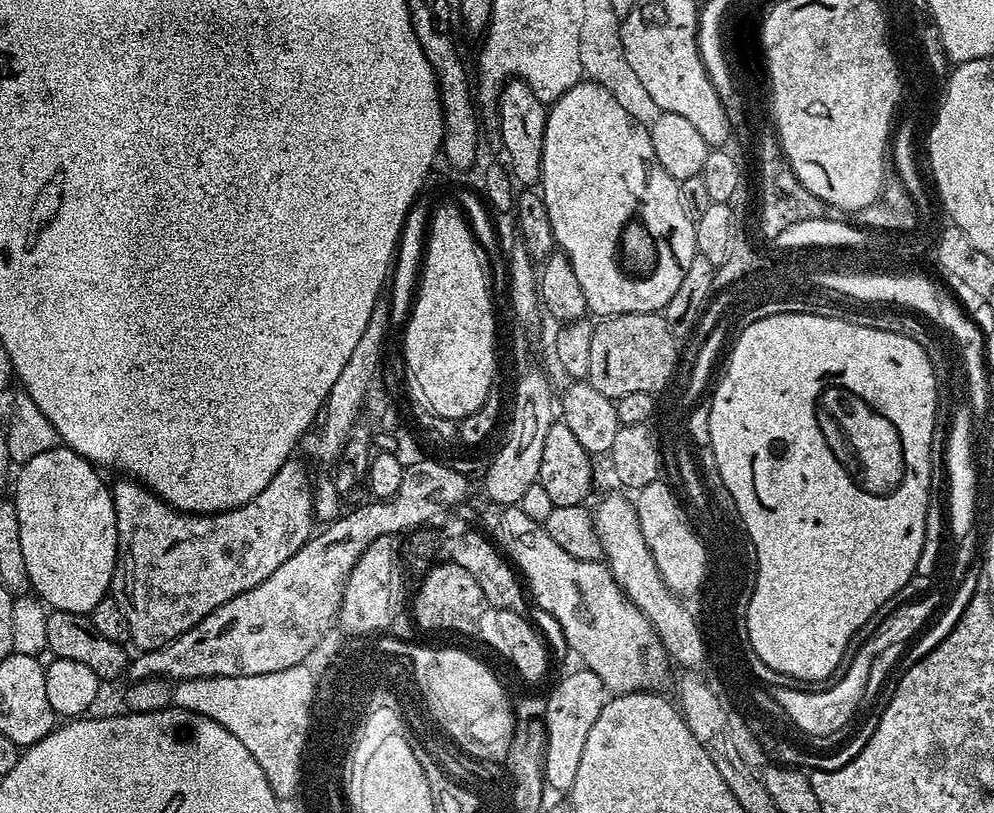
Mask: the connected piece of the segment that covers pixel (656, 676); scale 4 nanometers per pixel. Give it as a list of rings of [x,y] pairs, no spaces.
[[[518,506],[505,507],[500,513],[500,518],[500,532],[505,542],[508,543],[509,553],[507,552],[507,555],[511,563],[526,581],[526,588],[531,599],[533,601],[536,599],[537,606],[542,611],[549,612],[556,619],[556,624],[560,627],[565,642],[580,655],[579,663],[589,668],[594,674],[598,674],[598,678],[602,678],[605,689],[612,694],[659,693],[664,690],[664,687],[672,680],[673,665],[670,663],[668,651],[662,646],[646,614],[642,614],[642,610],[638,610],[638,606],[634,606],[634,602],[626,598],[626,594],[618,586],[607,563],[600,560],[579,560],[566,554],[566,550],[562,550],[562,546],[558,546],[558,542],[554,542],[554,538],[546,534],[543,523],[530,518],[530,514],[526,514],[526,510]]]

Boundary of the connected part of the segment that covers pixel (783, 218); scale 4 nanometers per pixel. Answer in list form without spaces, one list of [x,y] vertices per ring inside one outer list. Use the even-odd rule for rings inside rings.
[[[764,126],[758,136],[758,162],[760,164],[760,186],[762,188],[762,232],[772,240],[783,230],[789,228],[797,222],[814,219],[828,219],[834,222],[848,222],[852,214],[840,206],[826,203],[818,198],[816,194],[811,194],[806,186],[789,165],[789,160],[785,156],[784,148],[780,144],[779,136],[771,126]]]

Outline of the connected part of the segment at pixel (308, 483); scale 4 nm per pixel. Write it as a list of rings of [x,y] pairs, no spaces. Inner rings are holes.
[[[299,459],[287,460],[282,470],[270,478],[270,486],[250,502],[229,512],[214,512],[207,516],[180,512],[131,478],[120,478],[117,484],[111,485],[114,518],[118,526],[118,554],[110,592],[126,613],[131,643],[137,644],[137,649],[149,652],[174,642],[178,634],[186,634],[186,630],[198,626],[198,622],[202,622],[206,614],[218,610],[222,602],[230,602],[238,598],[238,594],[270,578],[270,574],[274,574],[274,570],[278,570],[278,566],[282,566],[282,562],[286,562],[286,558],[294,555],[313,535],[314,480],[308,477],[309,465]]]

